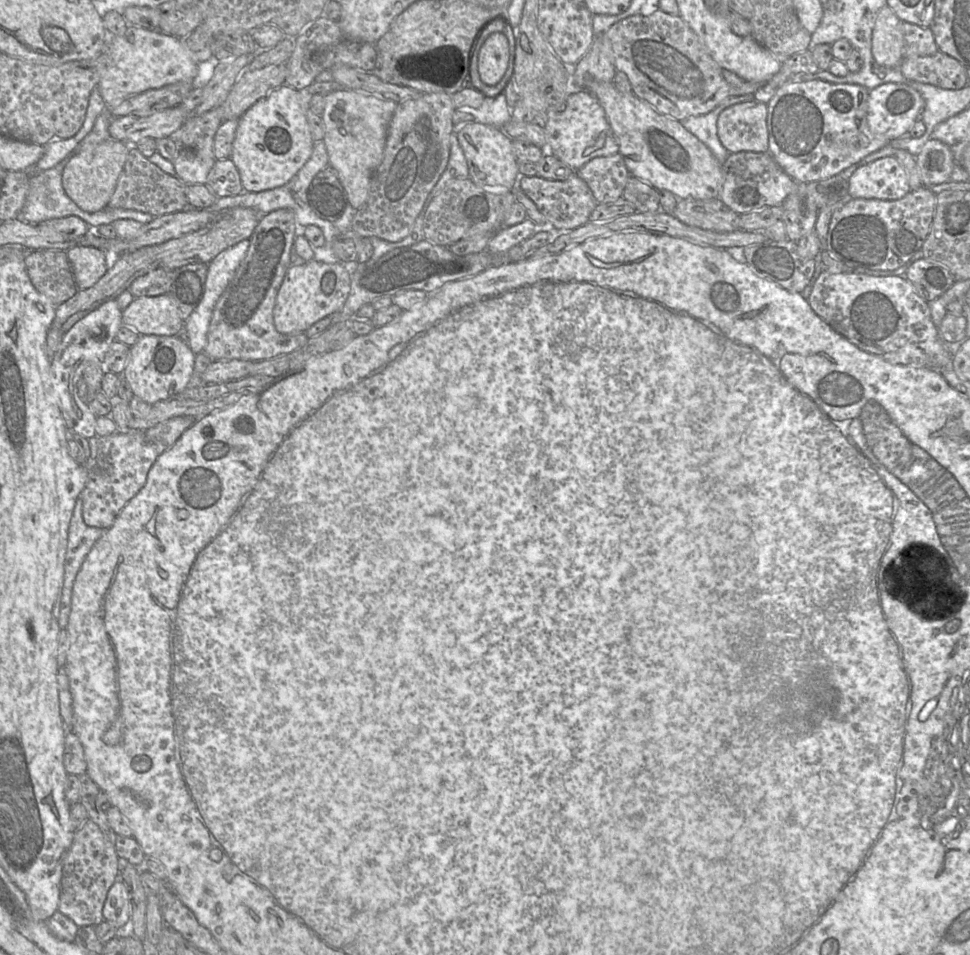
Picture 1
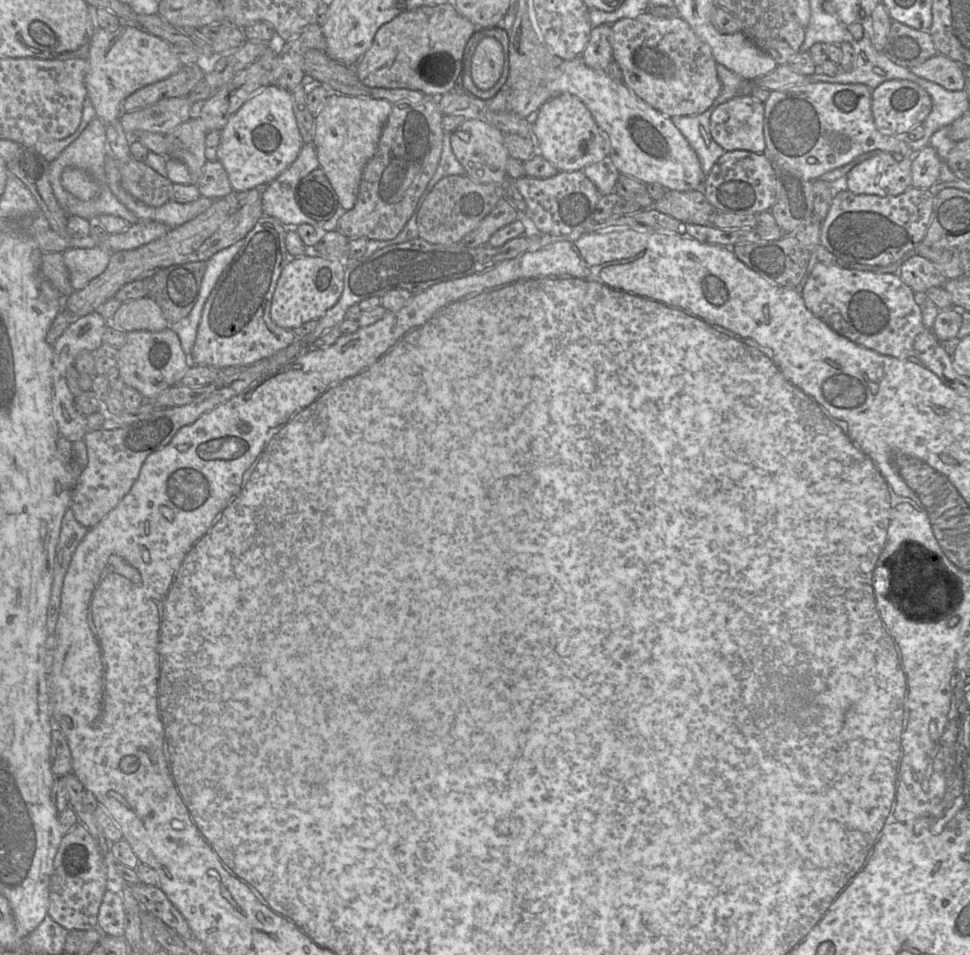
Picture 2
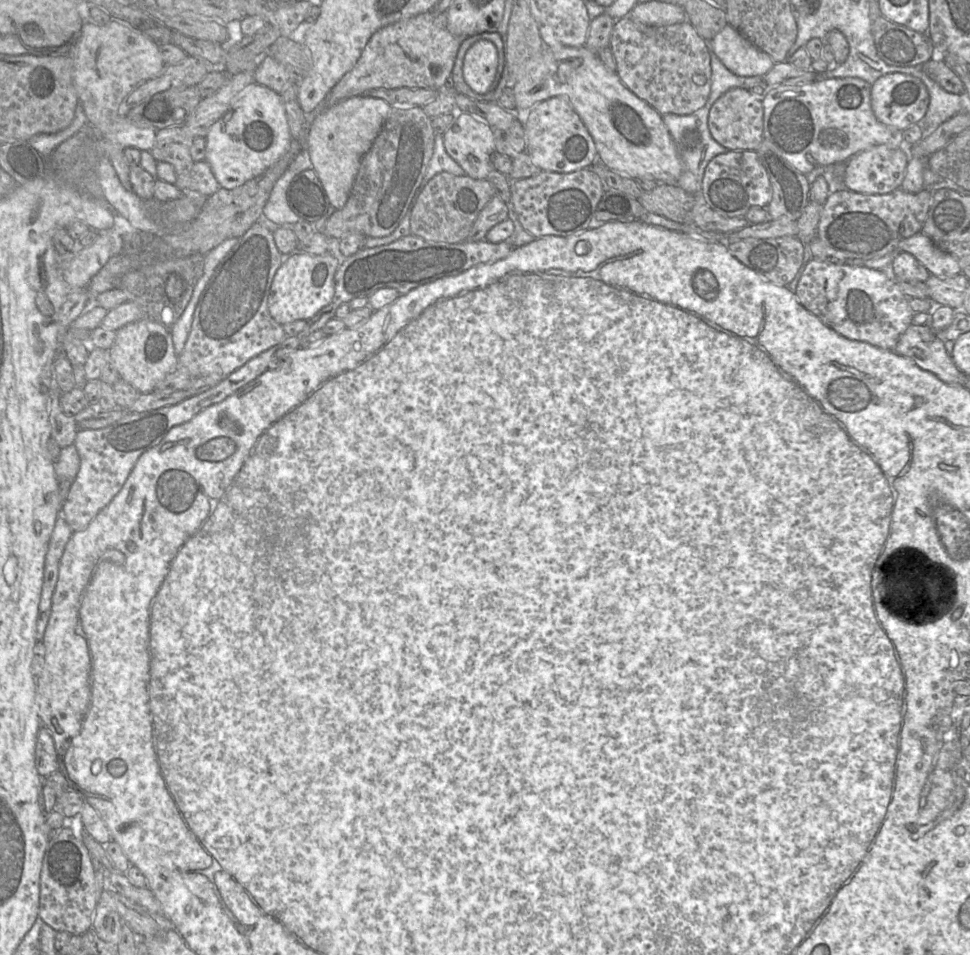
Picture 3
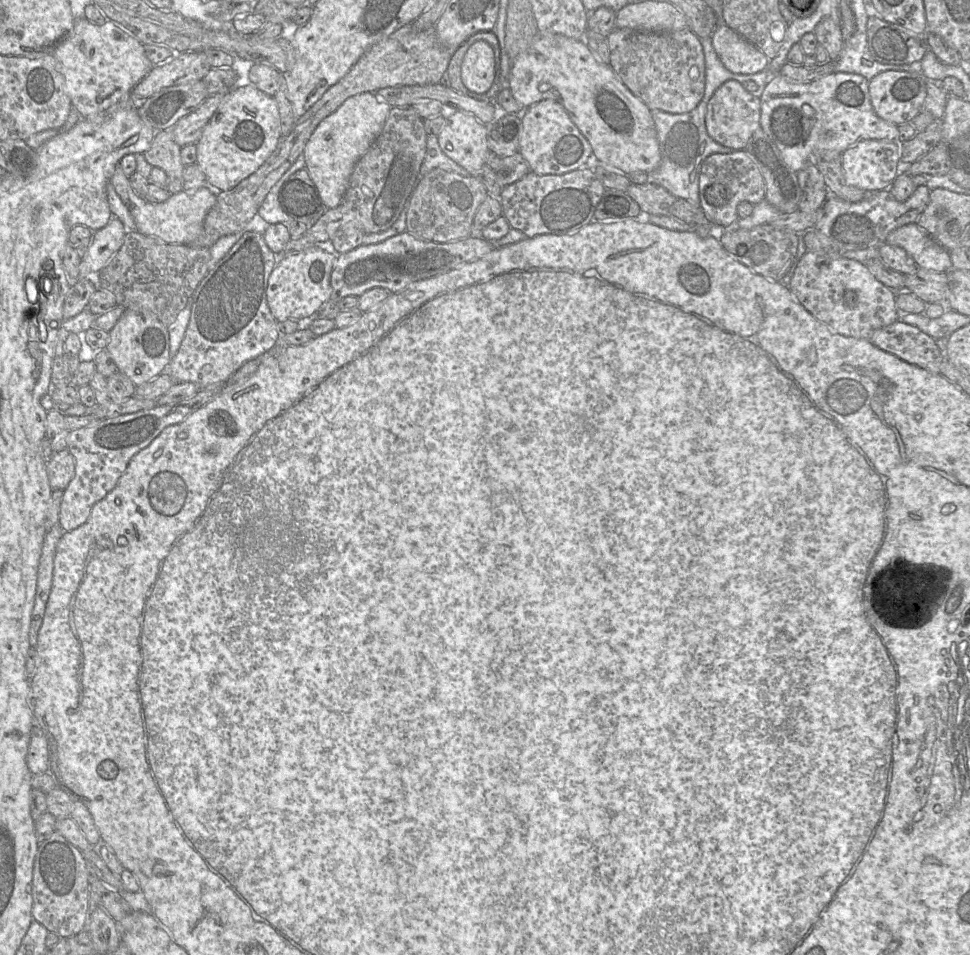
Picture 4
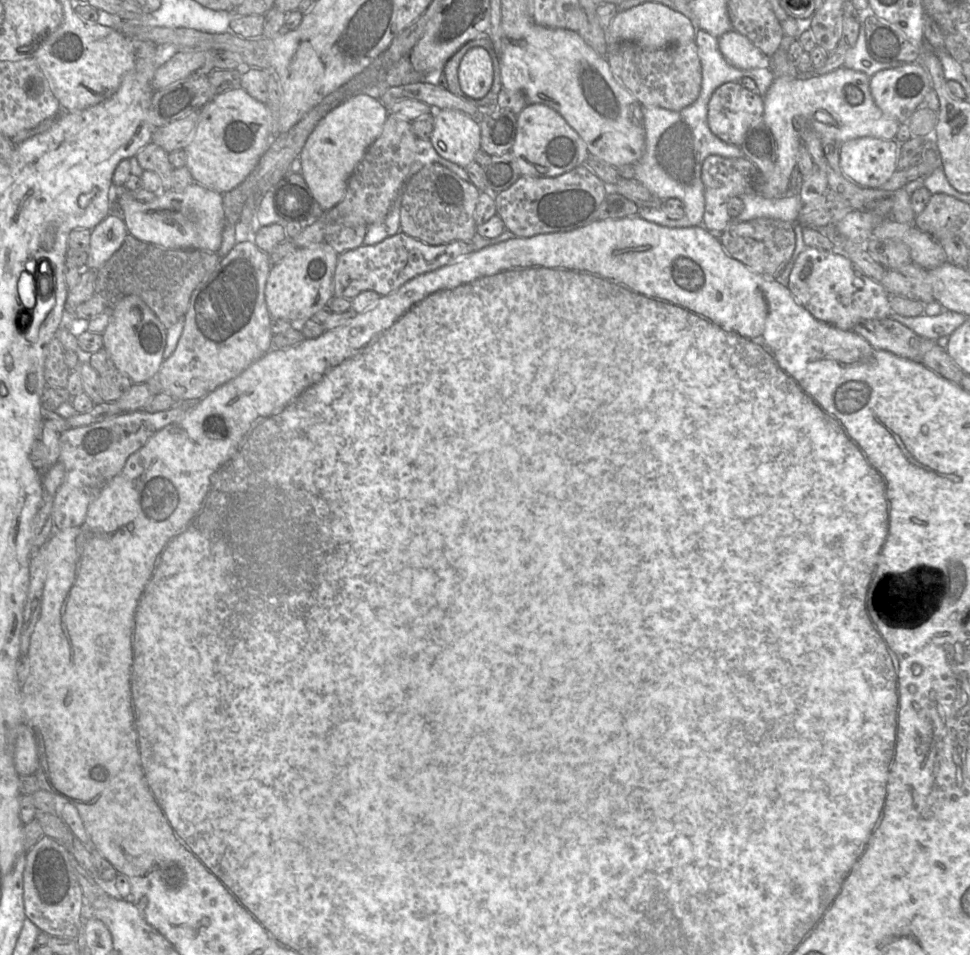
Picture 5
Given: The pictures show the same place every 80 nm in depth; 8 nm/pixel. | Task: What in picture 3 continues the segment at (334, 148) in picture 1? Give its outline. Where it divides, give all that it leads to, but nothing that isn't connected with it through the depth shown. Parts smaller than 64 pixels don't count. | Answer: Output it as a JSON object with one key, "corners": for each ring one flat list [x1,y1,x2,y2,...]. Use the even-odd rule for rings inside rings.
{"corners":[[368,95,350,97,324,110,306,134,312,167,335,209,345,206,363,156,370,150,391,112,386,101]]}

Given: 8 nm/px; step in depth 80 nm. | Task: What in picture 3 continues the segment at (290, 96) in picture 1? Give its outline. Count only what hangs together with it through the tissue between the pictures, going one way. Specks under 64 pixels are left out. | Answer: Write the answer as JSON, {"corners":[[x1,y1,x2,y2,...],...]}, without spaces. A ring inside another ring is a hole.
{"corners":[[252,83,234,99,230,109,209,129,205,160,224,189,234,189,262,175,286,152,292,138,281,96]]}

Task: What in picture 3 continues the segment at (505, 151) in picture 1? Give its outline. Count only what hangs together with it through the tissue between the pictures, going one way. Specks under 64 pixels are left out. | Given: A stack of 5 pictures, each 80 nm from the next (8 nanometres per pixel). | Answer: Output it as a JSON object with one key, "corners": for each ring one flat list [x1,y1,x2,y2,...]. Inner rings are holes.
{"corners":[[458,112,453,125,443,134,446,152,473,179,486,179,493,169,493,129,468,113]]}

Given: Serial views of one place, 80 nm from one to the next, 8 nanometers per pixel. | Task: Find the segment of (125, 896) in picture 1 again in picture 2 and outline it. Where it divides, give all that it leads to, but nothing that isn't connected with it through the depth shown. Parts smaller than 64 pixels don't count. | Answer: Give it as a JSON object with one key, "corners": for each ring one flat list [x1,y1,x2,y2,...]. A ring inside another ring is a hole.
{"corners":[[108,890,101,902,97,927,108,936,122,937,126,925,126,912,120,893]]}

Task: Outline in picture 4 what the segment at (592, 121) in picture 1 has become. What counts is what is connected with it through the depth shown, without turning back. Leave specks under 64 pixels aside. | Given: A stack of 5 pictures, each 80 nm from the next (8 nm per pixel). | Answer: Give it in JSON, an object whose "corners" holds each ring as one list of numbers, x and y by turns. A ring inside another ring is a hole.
{"corners":[[542,100,518,117,522,124,518,152,528,163,530,172,539,175,563,175,584,166,592,166,593,149,590,143,559,102]]}

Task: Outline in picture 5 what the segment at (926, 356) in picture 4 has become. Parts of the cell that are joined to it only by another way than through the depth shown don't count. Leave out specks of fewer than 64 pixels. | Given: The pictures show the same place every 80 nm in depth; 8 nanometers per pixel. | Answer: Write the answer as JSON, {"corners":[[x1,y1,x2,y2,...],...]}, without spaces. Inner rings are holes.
{"corners":[[892,318,864,321,854,326,852,331,876,349,920,362,920,339,926,338]]}

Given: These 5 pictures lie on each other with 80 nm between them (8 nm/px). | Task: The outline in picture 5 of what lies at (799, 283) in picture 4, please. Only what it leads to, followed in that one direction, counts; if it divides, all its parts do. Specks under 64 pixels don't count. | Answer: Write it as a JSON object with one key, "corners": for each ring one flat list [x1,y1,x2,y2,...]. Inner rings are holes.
{"corners":[[805,248,789,276,788,289,794,299,815,319,843,331,858,323,891,315,890,295,877,281,860,273,841,251]]}

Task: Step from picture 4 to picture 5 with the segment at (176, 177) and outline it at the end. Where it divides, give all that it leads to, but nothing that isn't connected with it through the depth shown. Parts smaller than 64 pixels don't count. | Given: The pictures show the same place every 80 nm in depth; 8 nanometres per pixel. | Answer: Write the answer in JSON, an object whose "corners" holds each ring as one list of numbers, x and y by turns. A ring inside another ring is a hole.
{"corners":[[149,142,135,155,139,166,144,171,152,171,161,180,162,191,171,190,171,179,174,168,169,159,168,153,158,145]]}

